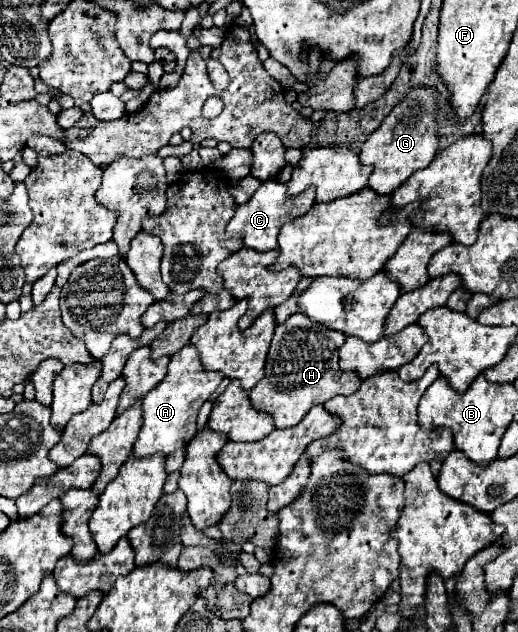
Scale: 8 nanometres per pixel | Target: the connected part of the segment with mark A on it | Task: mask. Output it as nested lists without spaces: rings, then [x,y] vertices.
[[[192,344],[184,346],[170,358],[168,374],[160,388],[154,388],[142,400],[142,428],[138,440],[134,442],[132,454],[136,458],[146,458],[152,454],[172,454],[186,448],[186,444],[196,436],[196,416],[200,406],[210,398],[210,394],[222,382],[220,372],[206,372],[200,364],[198,352]]]

